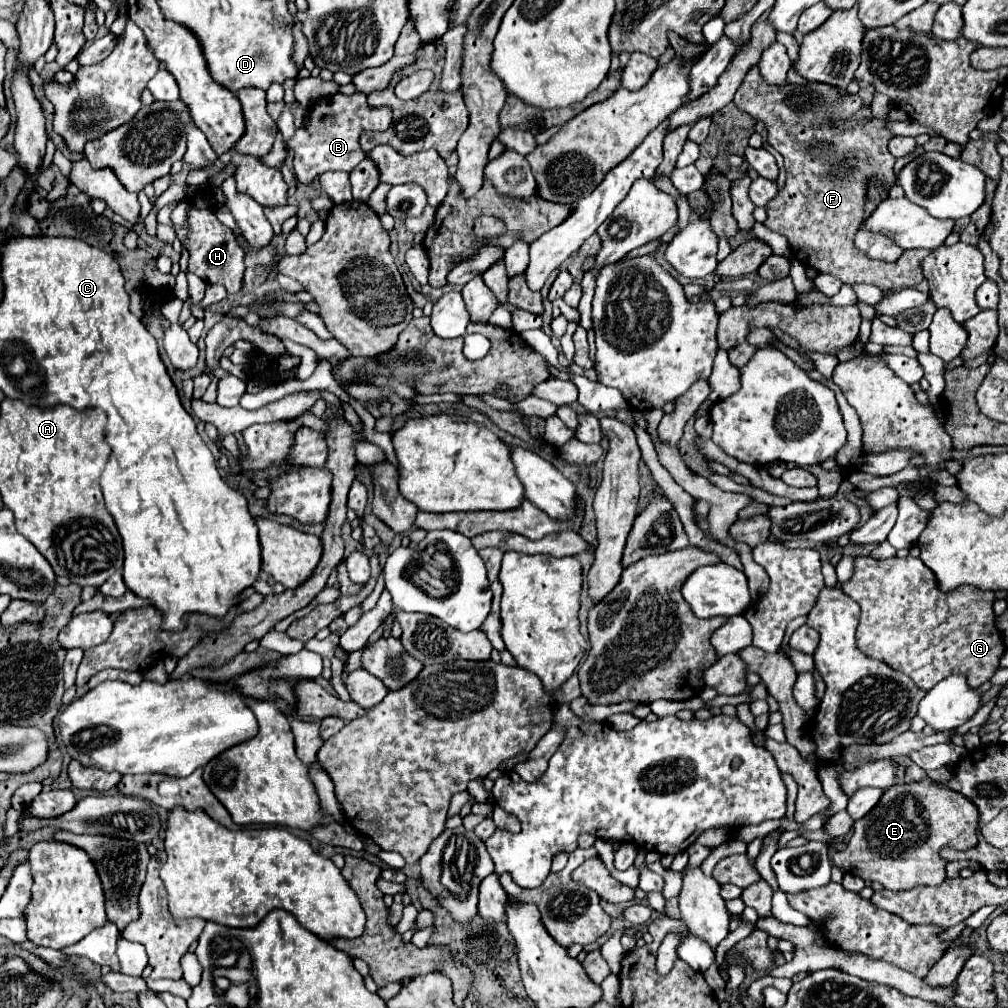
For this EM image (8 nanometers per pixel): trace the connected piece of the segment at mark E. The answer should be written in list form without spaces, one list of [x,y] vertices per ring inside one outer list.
[[[923,779],[917,783],[895,783],[885,791],[879,805],[867,813],[863,819],[857,819],[853,825],[853,835],[845,851],[833,855],[833,863],[861,877],[863,881],[881,883],[885,889],[903,891],[915,885],[939,885],[945,879],[945,861],[939,857],[943,845],[953,849],[971,849],[977,843],[977,827],[979,827],[979,811],[977,807],[957,791],[945,789],[931,779]]]

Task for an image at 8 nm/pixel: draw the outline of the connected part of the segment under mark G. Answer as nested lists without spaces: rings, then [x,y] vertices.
[[[857,557],[853,577],[841,585],[841,589],[861,607],[861,619],[857,627],[859,649],[873,659],[887,663],[889,667],[909,675],[921,689],[935,687],[943,677],[963,673],[971,687],[979,687],[993,677],[999,669],[999,659],[1005,653],[1005,643],[1001,631],[995,627],[993,601],[995,593],[981,591],[963,585],[951,593],[937,589],[933,571],[915,557],[891,557],[877,561],[873,557]]]

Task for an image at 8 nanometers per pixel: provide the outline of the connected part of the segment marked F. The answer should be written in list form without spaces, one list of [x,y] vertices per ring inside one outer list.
[[[753,65],[733,99],[741,111],[747,111],[753,119],[767,125],[769,145],[785,159],[787,183],[765,207],[765,227],[787,237],[793,255],[805,267],[835,275],[845,285],[871,283],[881,291],[899,291],[903,287],[919,285],[923,281],[921,261],[931,251],[911,249],[905,251],[895,263],[887,263],[871,261],[859,253],[853,243],[867,201],[867,181],[871,177],[879,177],[887,183],[887,189],[895,185],[895,161],[887,151],[893,133],[887,129],[885,121],[871,119],[853,129],[837,129],[829,125],[829,121],[853,117],[863,107],[859,95],[847,97],[833,85],[811,87],[807,99],[803,97],[787,103],[787,97],[795,99],[793,91],[785,91],[785,87],[779,85],[767,85],[759,73],[759,67]]]

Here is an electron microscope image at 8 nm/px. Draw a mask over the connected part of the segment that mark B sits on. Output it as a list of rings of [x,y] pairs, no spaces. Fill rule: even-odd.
[[[335,95],[323,99],[311,107],[311,123],[305,129],[297,129],[295,137],[289,141],[287,149],[295,155],[295,175],[297,181],[309,185],[325,171],[351,171],[363,159],[365,153],[359,145],[359,135],[367,129],[385,131],[391,123],[391,109],[379,107],[369,109],[365,95]]]

